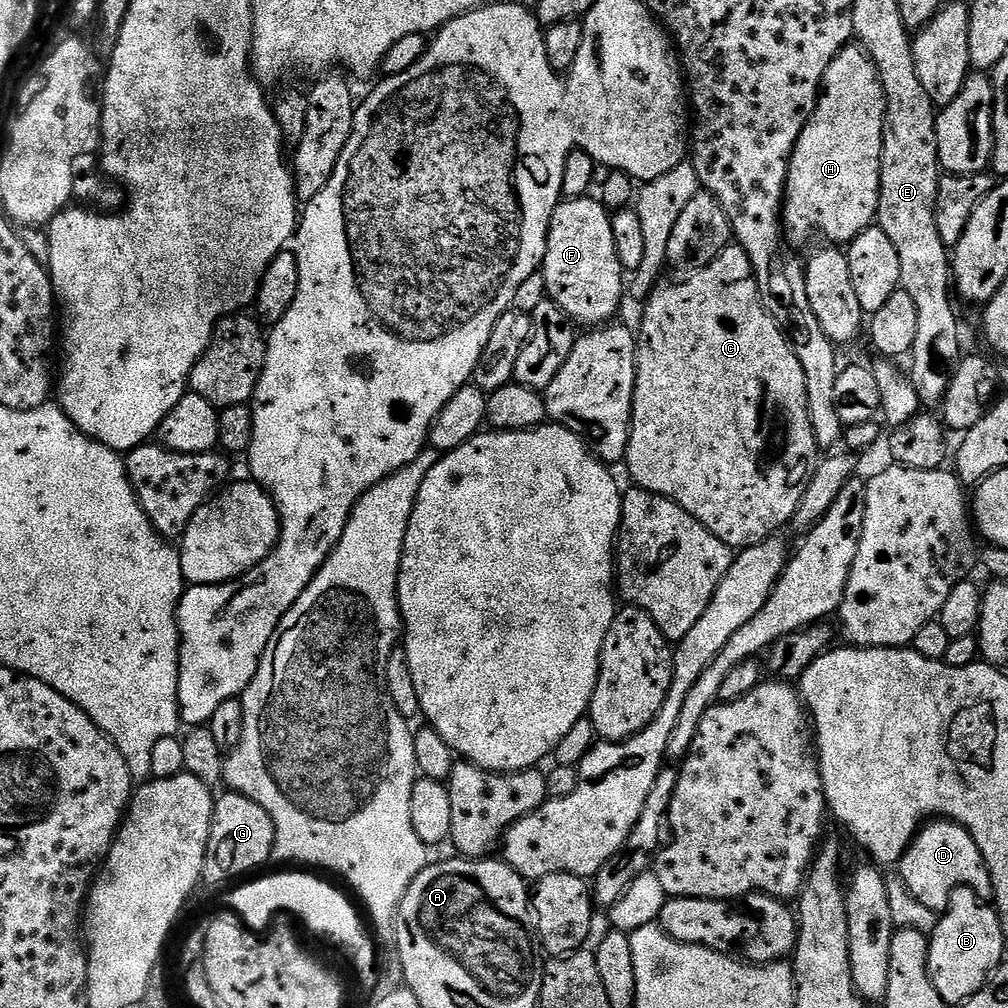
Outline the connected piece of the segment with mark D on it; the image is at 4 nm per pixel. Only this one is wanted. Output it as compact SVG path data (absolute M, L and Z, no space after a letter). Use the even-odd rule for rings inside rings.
M936 818L925 823L920 831L913 836L912 845L904 852L898 865L898 871L900 871L898 872L899 879L904 881L910 894L914 894L914 898L918 898L918 902L922 902L922 906L926 906L937 914L942 914L948 909L950 894L956 888L972 888L974 894L978 894L978 898L985 902L991 901L994 896L992 875L982 858L982 850L978 850L974 838L970 838L970 834L961 824L954 824L951 820Z

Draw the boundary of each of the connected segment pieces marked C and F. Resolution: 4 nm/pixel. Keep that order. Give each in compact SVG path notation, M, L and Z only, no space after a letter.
M729 246L721 252L720 257L713 260L712 263L704 265L703 268L693 271L689 280L680 280L677 284L661 283L652 289L651 296L647 297L644 308L644 321L640 324L640 332L638 328L638 339L636 341L636 385L634 386L634 402L632 403L632 429L630 430L630 438L628 439L628 454L626 457L626 465L628 464L628 472L632 475L631 483L637 488L644 489L645 492L653 492L655 496L665 496L666 499L674 501L685 508L691 516L698 522L702 522L702 526L709 528L722 542L726 542L729 548L733 550L743 550L761 544L764 540L775 537L776 532L783 524L787 525L793 514L798 510L798 506L802 502L802 494L806 494L806 486L810 486L810 478L816 472L816 465L822 459L822 449L816 444L814 438L814 430L810 426L810 410L808 409L808 399L806 398L806 374L802 374L802 362L798 362L798 354L792 348L791 339L786 335L785 329L781 327L775 316L768 311L766 301L760 294L760 287L756 284L756 277L752 271L752 263L746 254L746 250L742 250L738 246Z
M568 198L557 204L548 223L548 241L542 265L542 275L548 291L547 299L555 302L573 325L604 326L617 319L616 311L626 296L626 273L614 250L614 230L609 209L596 198Z

